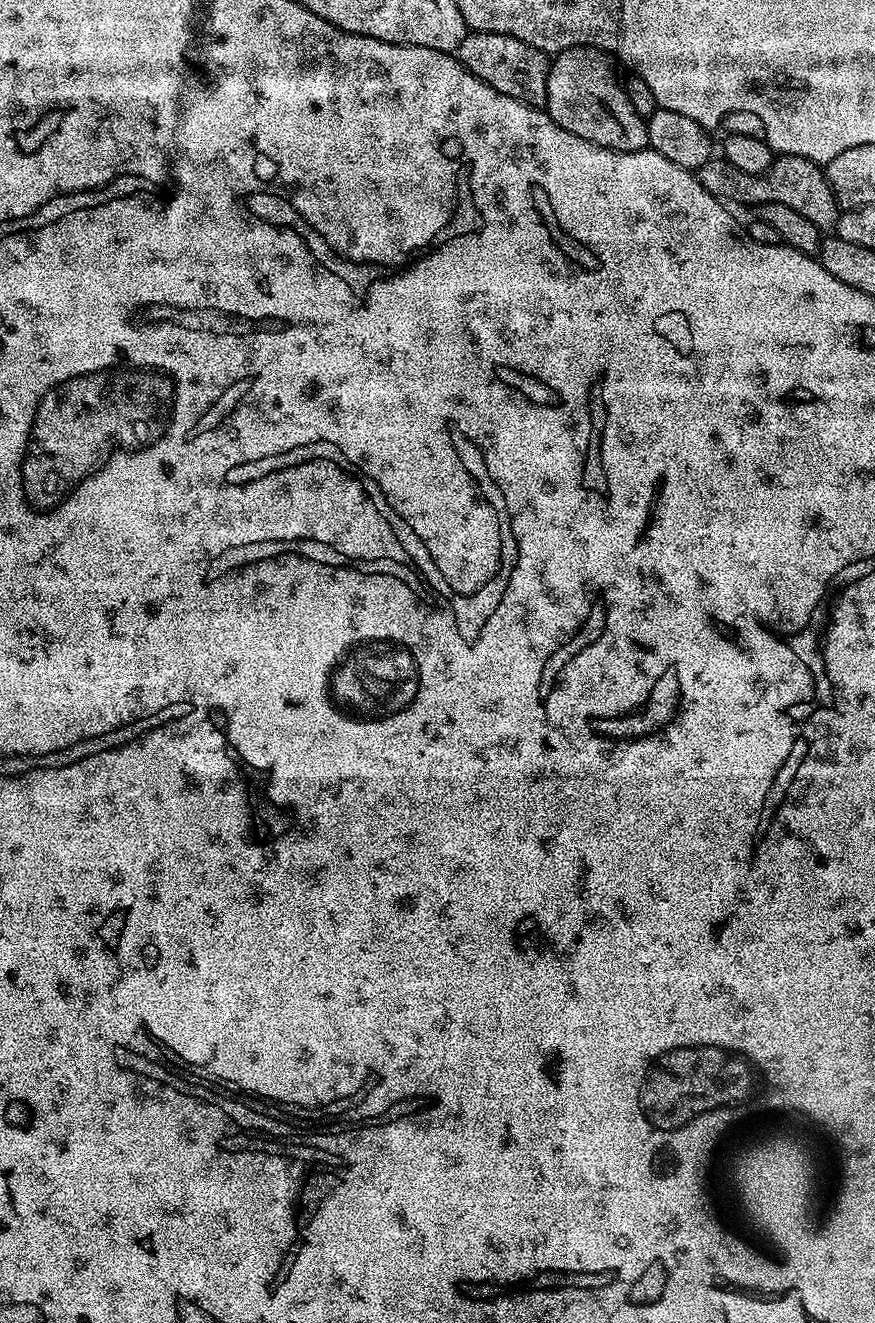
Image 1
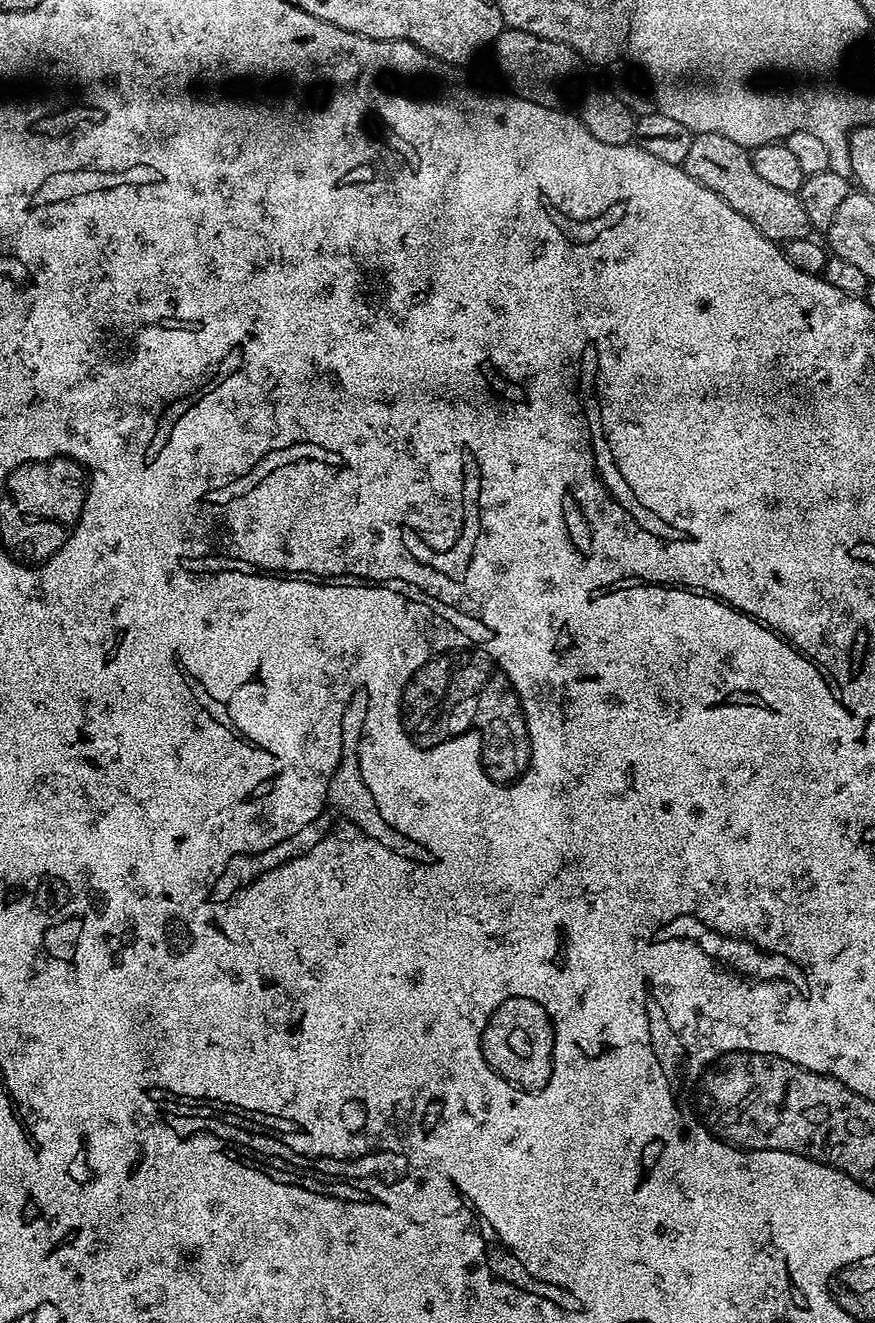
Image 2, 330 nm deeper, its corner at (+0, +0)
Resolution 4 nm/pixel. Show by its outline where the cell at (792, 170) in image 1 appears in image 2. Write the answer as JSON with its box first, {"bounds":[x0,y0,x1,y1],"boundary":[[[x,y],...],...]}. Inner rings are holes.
{"bounds":[682,132,813,242],"boundary":[[[713,132],[695,133],[682,167],[690,178],[714,190],[714,194],[738,210],[738,214],[749,220],[766,239],[777,242],[809,239],[813,226],[799,195],[765,182],[754,171],[749,149],[743,148],[738,142],[730,142],[730,138],[722,138],[722,134]]]}

